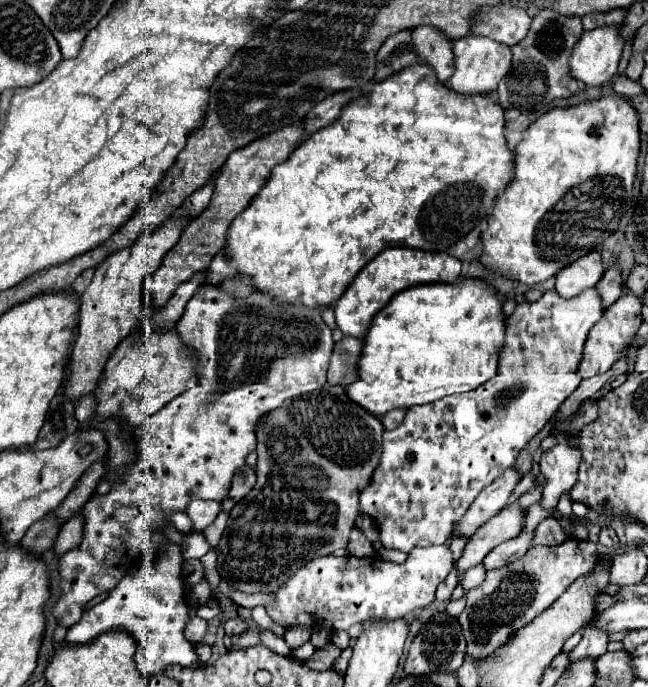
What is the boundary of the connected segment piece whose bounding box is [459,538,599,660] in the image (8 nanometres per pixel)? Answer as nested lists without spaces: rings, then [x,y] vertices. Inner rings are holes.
[[[569,538],[563,544],[551,546],[531,546],[529,552],[503,566],[487,572],[481,586],[467,592],[467,606],[459,616],[463,634],[467,640],[467,654],[481,660],[503,646],[511,632],[527,626],[535,616],[547,610],[579,576],[585,576],[597,560],[597,544],[591,540]]]

